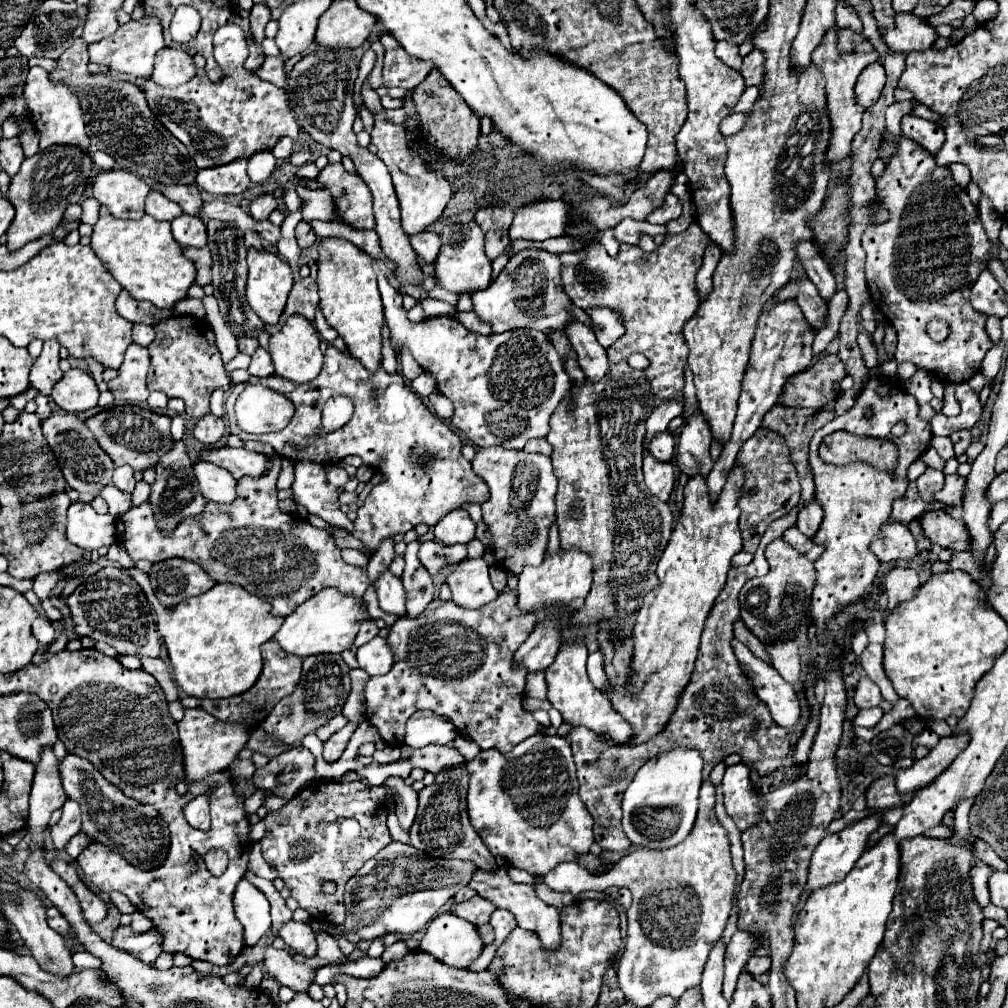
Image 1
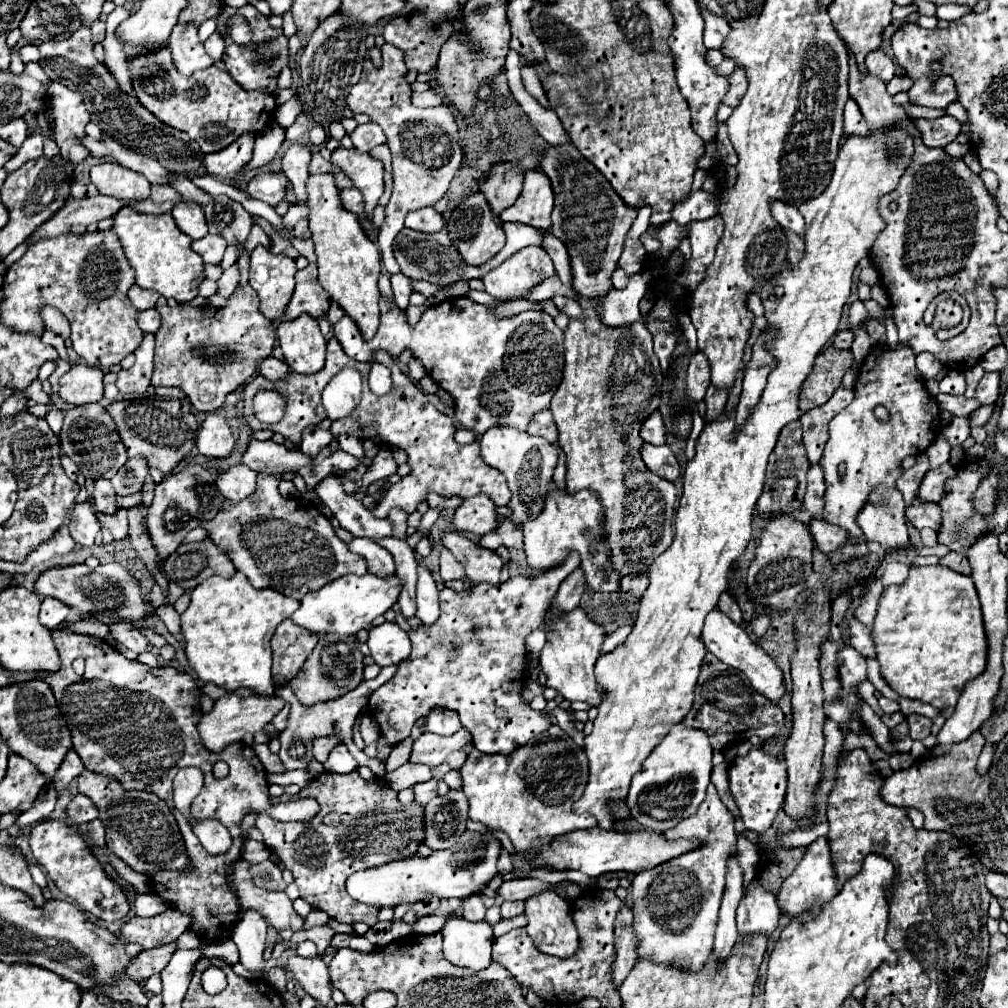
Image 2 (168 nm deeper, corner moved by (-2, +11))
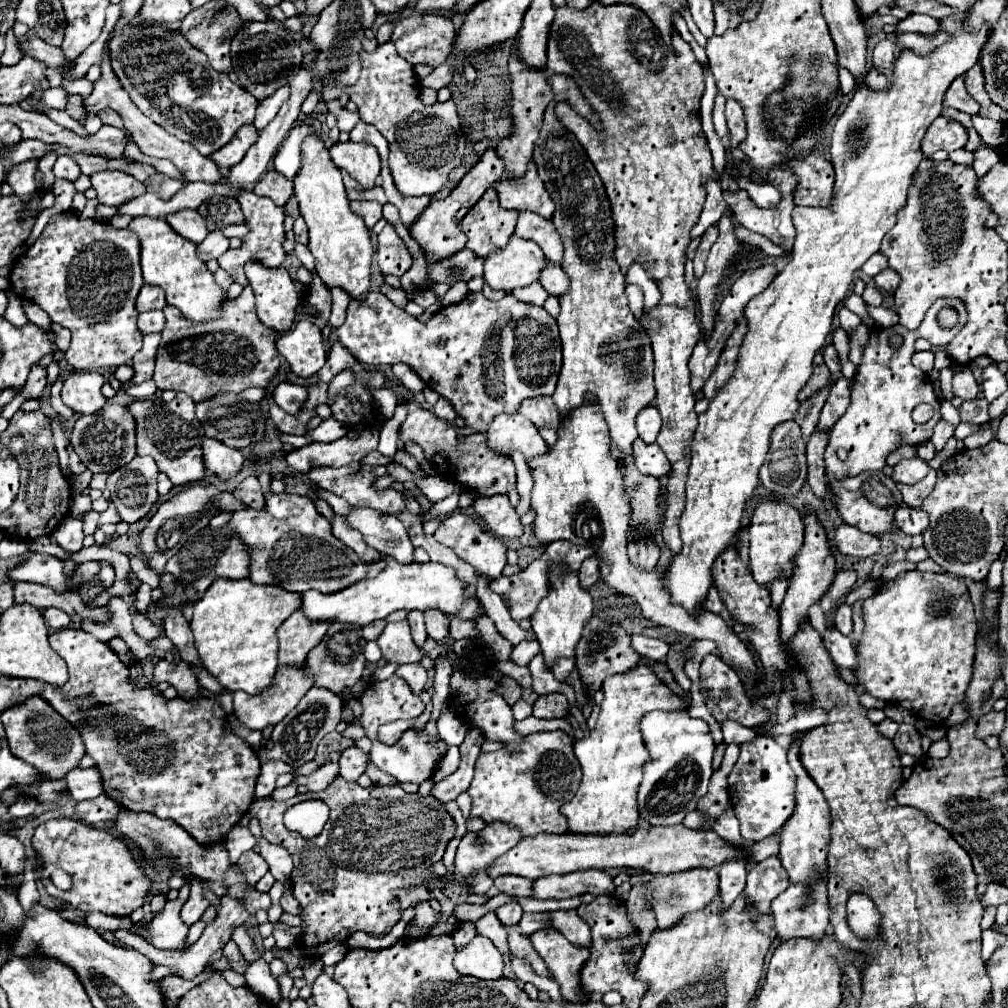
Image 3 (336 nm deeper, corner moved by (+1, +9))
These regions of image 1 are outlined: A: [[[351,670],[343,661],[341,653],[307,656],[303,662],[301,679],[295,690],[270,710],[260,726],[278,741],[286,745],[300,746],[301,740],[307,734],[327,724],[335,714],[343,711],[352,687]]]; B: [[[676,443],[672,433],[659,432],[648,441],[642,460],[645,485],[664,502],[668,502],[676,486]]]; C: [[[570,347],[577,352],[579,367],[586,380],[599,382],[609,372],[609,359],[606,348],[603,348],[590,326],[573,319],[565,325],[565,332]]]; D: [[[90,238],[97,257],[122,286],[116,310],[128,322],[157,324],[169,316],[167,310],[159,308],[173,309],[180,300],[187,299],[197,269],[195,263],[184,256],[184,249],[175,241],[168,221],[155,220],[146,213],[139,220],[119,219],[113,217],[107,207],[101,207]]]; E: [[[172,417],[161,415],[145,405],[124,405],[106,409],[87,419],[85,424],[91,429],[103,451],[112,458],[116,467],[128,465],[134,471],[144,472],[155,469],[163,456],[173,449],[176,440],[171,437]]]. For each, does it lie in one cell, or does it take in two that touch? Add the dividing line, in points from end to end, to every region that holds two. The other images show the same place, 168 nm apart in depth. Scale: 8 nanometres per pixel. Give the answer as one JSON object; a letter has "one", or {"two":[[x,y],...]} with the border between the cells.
{"A":"one","B":{"two":[[645,452],[650,453],[656,459],[672,461]]},"C":"one","D":{"two":[[122,289],[126,289],[136,299],[150,301],[158,308]]},"E":"one"}

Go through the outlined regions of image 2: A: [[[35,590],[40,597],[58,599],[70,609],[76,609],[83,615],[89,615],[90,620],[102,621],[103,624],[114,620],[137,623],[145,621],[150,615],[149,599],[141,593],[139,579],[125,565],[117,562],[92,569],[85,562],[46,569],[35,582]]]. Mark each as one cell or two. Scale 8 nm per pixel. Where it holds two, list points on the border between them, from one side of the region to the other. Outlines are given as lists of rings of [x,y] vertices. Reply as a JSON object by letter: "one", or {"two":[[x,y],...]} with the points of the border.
{"A":"one"}

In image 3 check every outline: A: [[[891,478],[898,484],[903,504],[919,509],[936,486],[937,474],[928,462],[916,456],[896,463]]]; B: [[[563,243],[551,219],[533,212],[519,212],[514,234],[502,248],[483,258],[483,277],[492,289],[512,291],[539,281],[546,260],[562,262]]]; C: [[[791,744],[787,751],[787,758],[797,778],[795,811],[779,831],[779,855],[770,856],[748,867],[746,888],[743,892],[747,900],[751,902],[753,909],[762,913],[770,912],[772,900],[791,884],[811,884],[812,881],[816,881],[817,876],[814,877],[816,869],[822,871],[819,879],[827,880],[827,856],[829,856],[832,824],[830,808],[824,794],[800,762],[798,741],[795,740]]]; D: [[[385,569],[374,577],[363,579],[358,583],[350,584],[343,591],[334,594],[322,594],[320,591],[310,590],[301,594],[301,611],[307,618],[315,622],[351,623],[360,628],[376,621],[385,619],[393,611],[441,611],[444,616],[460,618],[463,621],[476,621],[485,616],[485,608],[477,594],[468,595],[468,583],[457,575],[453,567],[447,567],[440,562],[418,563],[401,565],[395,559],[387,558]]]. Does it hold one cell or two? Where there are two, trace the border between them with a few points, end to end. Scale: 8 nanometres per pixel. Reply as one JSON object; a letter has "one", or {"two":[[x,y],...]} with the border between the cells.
{"A":{"two":[[930,469],[914,484],[898,484]]},"B":{"two":[[513,234],[536,243],[546,259]]},"C":{"two":[[778,855],[784,869],[791,883]]},"D":"one"}

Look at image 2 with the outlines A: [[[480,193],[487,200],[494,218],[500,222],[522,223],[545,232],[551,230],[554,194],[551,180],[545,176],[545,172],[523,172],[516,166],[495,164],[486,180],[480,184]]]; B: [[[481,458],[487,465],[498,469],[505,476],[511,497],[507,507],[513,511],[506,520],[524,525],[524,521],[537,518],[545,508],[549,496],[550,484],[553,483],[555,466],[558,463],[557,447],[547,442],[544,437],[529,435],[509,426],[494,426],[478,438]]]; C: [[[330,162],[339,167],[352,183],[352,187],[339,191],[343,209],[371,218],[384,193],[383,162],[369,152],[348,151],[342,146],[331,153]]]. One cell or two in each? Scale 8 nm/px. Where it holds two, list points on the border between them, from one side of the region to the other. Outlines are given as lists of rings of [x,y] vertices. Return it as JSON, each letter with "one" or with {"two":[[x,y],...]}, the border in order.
{"A":{"two":[[524,172],[518,196],[499,216],[500,219]]},"B":"one","C":{"two":[[352,186],[363,197],[363,210],[366,215]]}}

